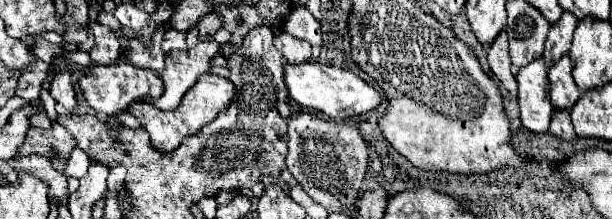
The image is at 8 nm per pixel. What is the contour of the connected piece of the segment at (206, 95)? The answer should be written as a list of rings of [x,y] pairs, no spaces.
[[[203,74],[199,76],[199,80],[185,92],[181,104],[171,110],[171,112],[163,112],[159,108],[155,108],[149,102],[135,102],[131,104],[129,112],[139,120],[139,124],[149,132],[151,144],[159,150],[159,152],[173,152],[181,140],[185,136],[191,136],[195,132],[199,132],[199,128],[203,128],[203,124],[209,124],[223,108],[227,108],[229,100],[235,94],[235,86],[221,76],[213,76],[213,74]]]

